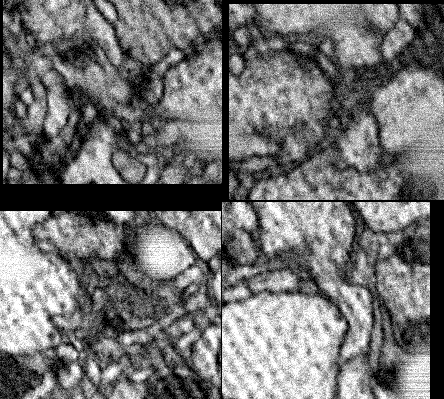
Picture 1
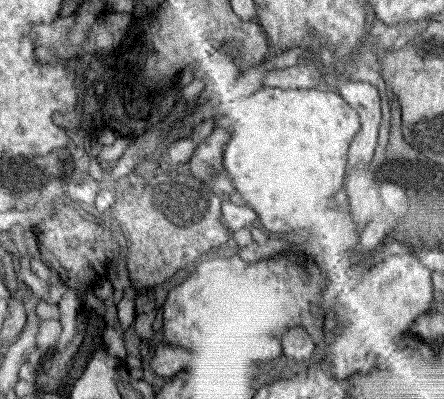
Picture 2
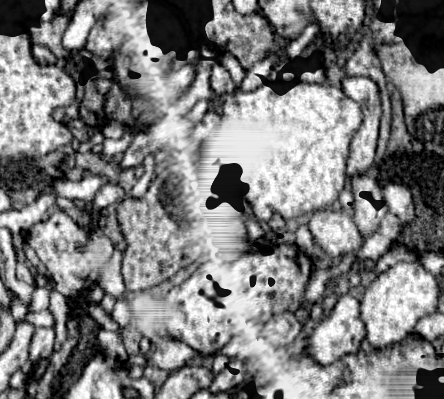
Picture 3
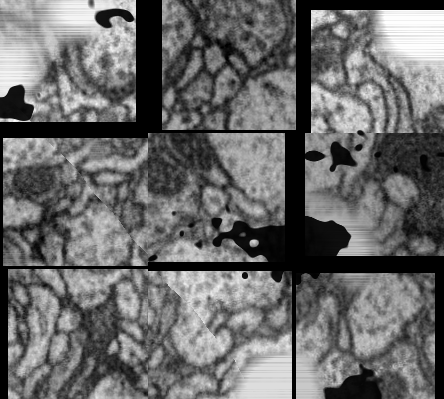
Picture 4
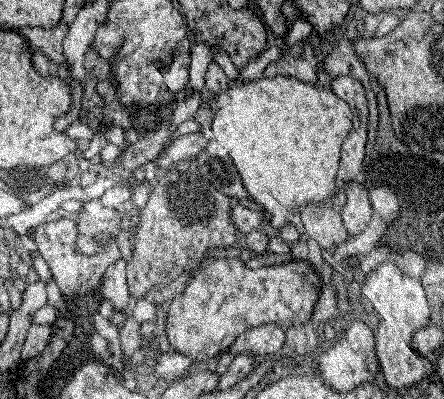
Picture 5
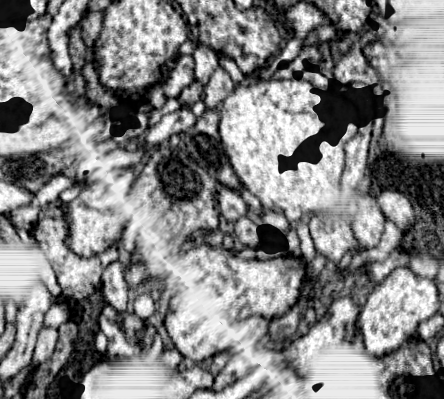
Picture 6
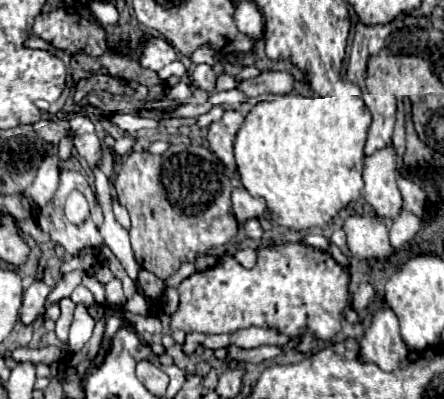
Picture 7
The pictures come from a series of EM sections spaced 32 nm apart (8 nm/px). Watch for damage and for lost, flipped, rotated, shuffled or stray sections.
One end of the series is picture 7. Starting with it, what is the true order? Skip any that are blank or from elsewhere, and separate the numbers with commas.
7, 1, 2, 3, 5, 6, 4

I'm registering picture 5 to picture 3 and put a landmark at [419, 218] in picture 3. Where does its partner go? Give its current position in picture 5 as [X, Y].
[402, 218]

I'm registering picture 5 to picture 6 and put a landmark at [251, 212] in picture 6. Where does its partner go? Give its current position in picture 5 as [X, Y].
[265, 225]

